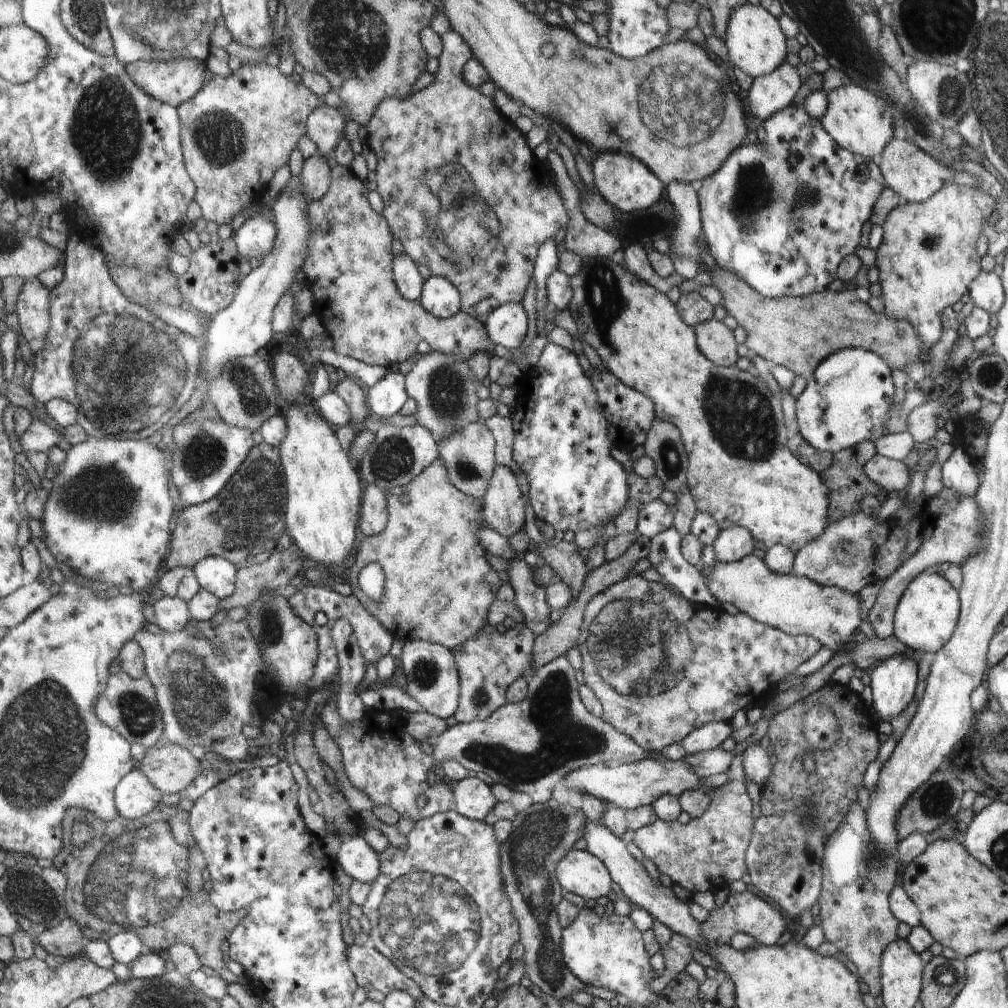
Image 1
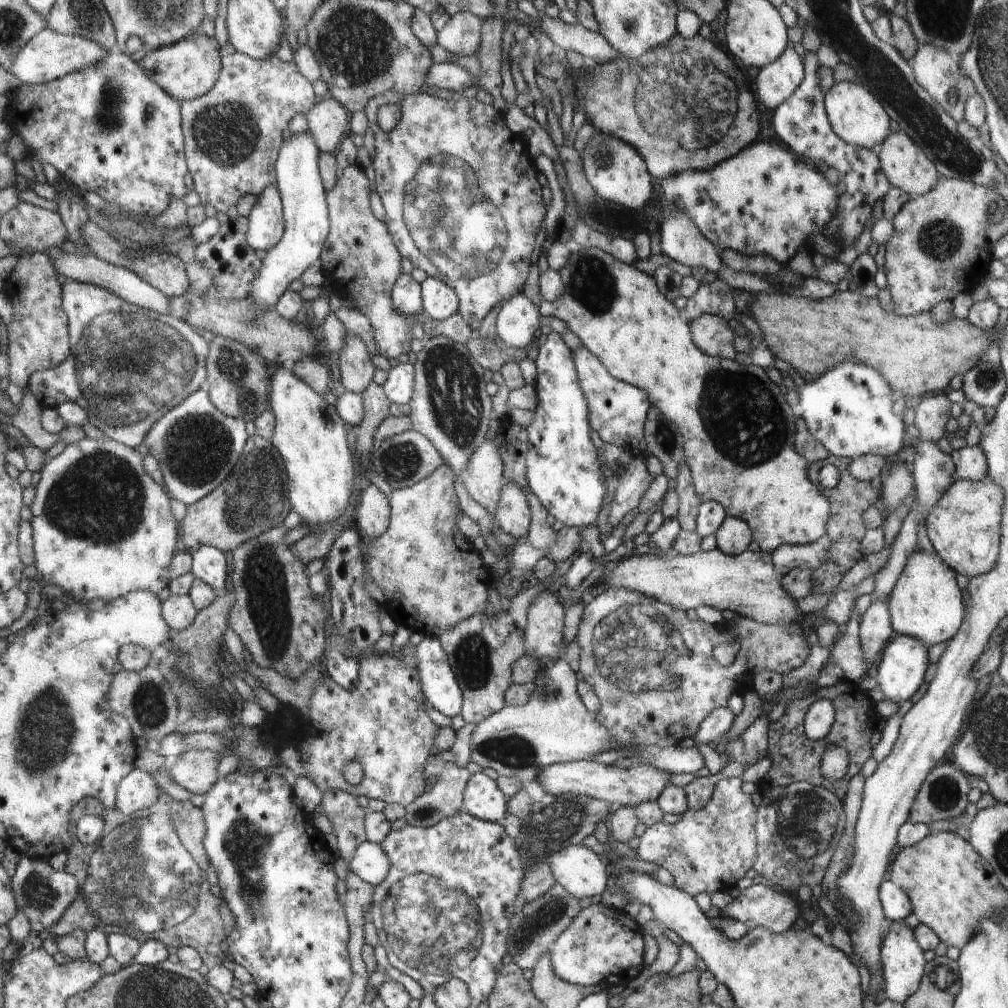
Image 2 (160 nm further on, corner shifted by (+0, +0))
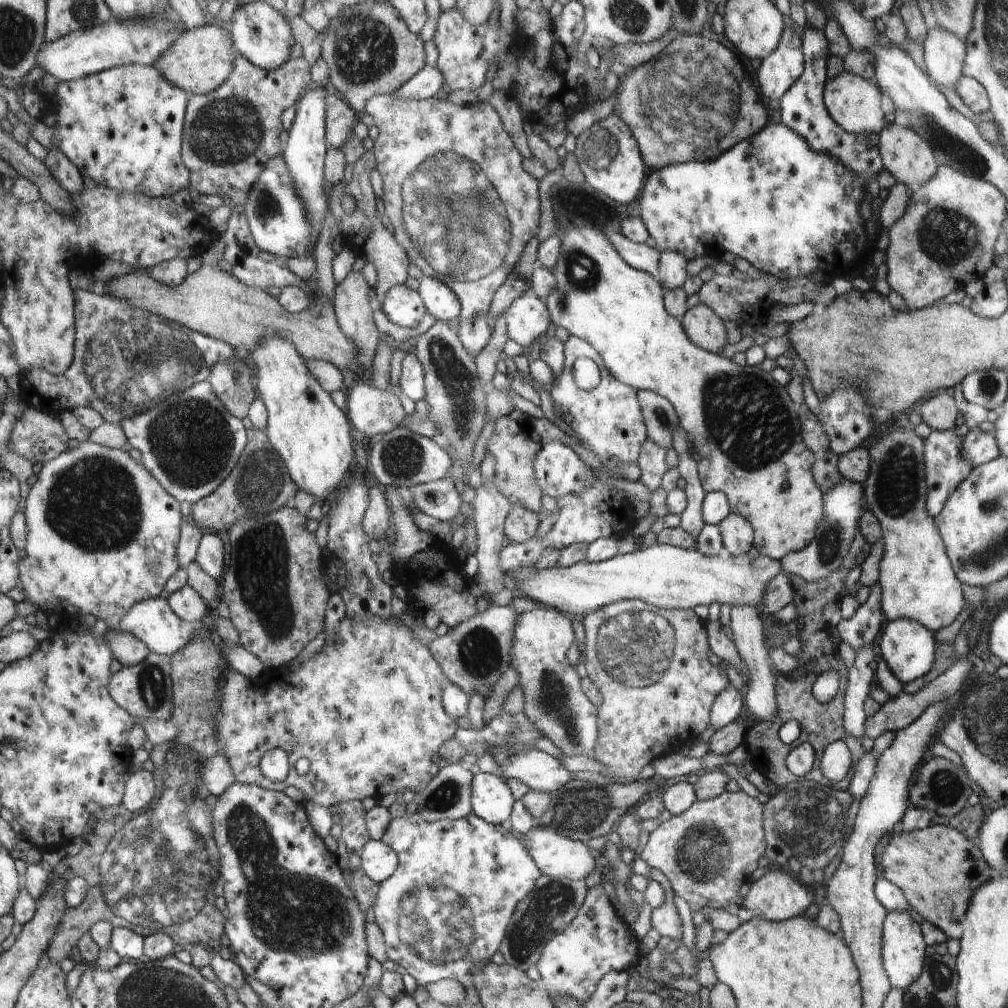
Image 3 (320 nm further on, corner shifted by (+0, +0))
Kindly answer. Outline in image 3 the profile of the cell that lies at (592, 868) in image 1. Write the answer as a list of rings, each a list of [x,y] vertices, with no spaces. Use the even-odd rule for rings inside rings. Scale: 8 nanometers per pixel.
[[[535,825],[525,834],[525,846],[528,847],[530,856],[537,863],[542,875],[549,877],[566,877],[573,881],[584,879],[594,870],[594,864],[597,859],[592,858],[590,850],[580,841],[574,841],[562,834],[556,829],[548,826]]]

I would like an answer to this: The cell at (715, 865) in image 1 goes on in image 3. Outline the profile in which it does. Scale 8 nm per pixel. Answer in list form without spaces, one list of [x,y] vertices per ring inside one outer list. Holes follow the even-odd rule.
[[[740,789],[737,792],[724,791],[708,800],[698,800],[682,814],[673,815],[659,824],[649,833],[648,842],[637,854],[650,868],[657,868],[670,881],[671,888],[691,907],[692,912],[702,907],[724,909],[728,904],[740,906],[744,897],[740,896],[740,886],[750,878],[758,868],[758,860],[764,854],[767,842],[764,842],[762,830],[762,808],[756,797],[750,798]]]

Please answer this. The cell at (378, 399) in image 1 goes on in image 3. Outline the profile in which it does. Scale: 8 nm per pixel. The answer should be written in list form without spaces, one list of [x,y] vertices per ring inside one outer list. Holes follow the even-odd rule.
[[[406,353],[401,364],[399,387],[404,396],[418,402],[426,396],[425,369],[416,353]]]

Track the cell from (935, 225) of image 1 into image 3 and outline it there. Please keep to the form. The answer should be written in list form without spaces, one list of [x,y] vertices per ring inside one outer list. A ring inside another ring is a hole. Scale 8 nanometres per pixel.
[[[942,165],[937,174],[921,187],[914,188],[905,213],[891,226],[887,254],[887,282],[892,291],[904,298],[910,311],[942,302],[950,292],[965,289],[970,282],[982,280],[984,272],[992,266],[992,248],[1006,218],[1006,197],[980,176],[970,176],[951,166]]]

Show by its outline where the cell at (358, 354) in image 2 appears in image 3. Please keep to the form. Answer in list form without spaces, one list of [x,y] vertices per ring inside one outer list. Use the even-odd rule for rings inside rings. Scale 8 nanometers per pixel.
[[[350,271],[346,278],[335,286],[332,302],[337,315],[337,322],[345,335],[356,343],[356,346],[359,348],[359,361],[361,366],[364,367],[372,366],[381,337],[372,318],[375,309],[374,303],[370,298],[372,290],[374,290],[374,287],[366,283],[366,278],[360,271]]]

